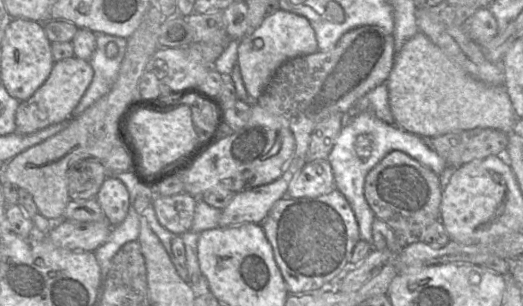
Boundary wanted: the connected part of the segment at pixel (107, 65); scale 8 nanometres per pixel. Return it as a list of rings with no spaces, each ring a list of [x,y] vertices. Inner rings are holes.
[[[104,33],[96,34],[96,49],[89,59],[94,76],[85,94],[67,119],[75,119],[94,102],[106,95],[117,80],[119,68],[124,58],[127,39]],[[115,43],[118,53],[114,58],[108,58],[105,54],[106,46]]]

